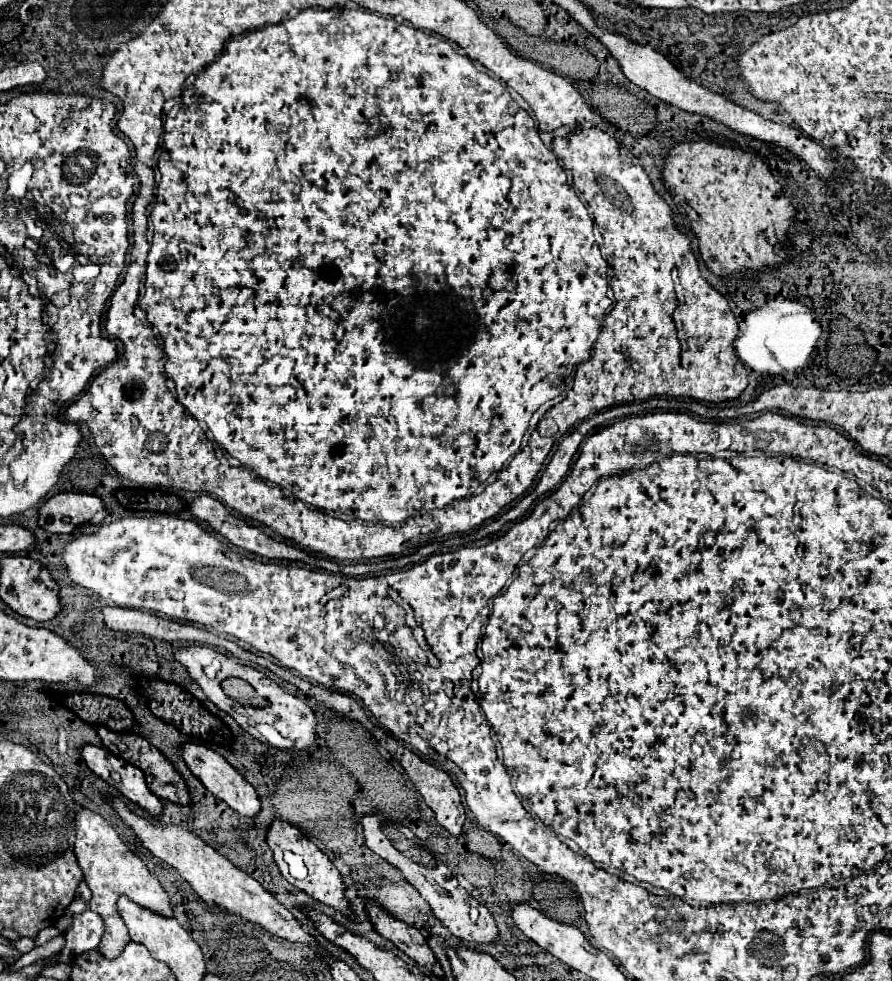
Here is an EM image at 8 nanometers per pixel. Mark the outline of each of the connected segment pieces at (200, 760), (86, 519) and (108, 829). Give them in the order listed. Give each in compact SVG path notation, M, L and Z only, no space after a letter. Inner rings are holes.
M184 742L180 746L182 752L182 760L186 762L186 766L192 770L192 774L206 786L208 792L212 792L218 800L226 802L232 810L236 810L242 816L256 816L260 812L260 800L254 792L254 788L214 750L198 744L198 742Z
M60 492L38 508L38 526L52 534L72 534L82 524L100 524L108 516L102 500L92 494Z
M80 810L76 816L76 844L74 844L74 854L78 858L80 868L84 870L84 878L88 888L92 890L90 898L90 910L98 912L106 924L104 936L98 944L102 956L118 958L122 948L130 944L130 934L126 924L122 924L122 918L118 914L118 898L128 896L132 902L136 902L142 908L148 908L154 914L172 918L172 906L170 906L170 896L166 890L160 886L160 882L150 874L146 864L128 850L128 846L120 840L116 830L100 816L90 810Z

